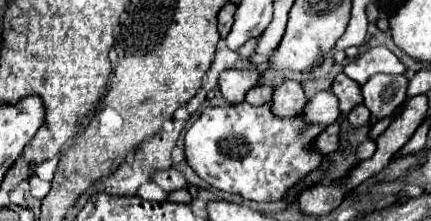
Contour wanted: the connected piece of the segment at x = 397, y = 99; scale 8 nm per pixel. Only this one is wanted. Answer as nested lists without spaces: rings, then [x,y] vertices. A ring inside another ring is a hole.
[[[375,74],[367,80],[365,86],[361,86],[365,106],[371,110],[373,116],[379,120],[389,116],[405,98],[407,90],[407,78],[405,76],[387,76],[387,74]]]

